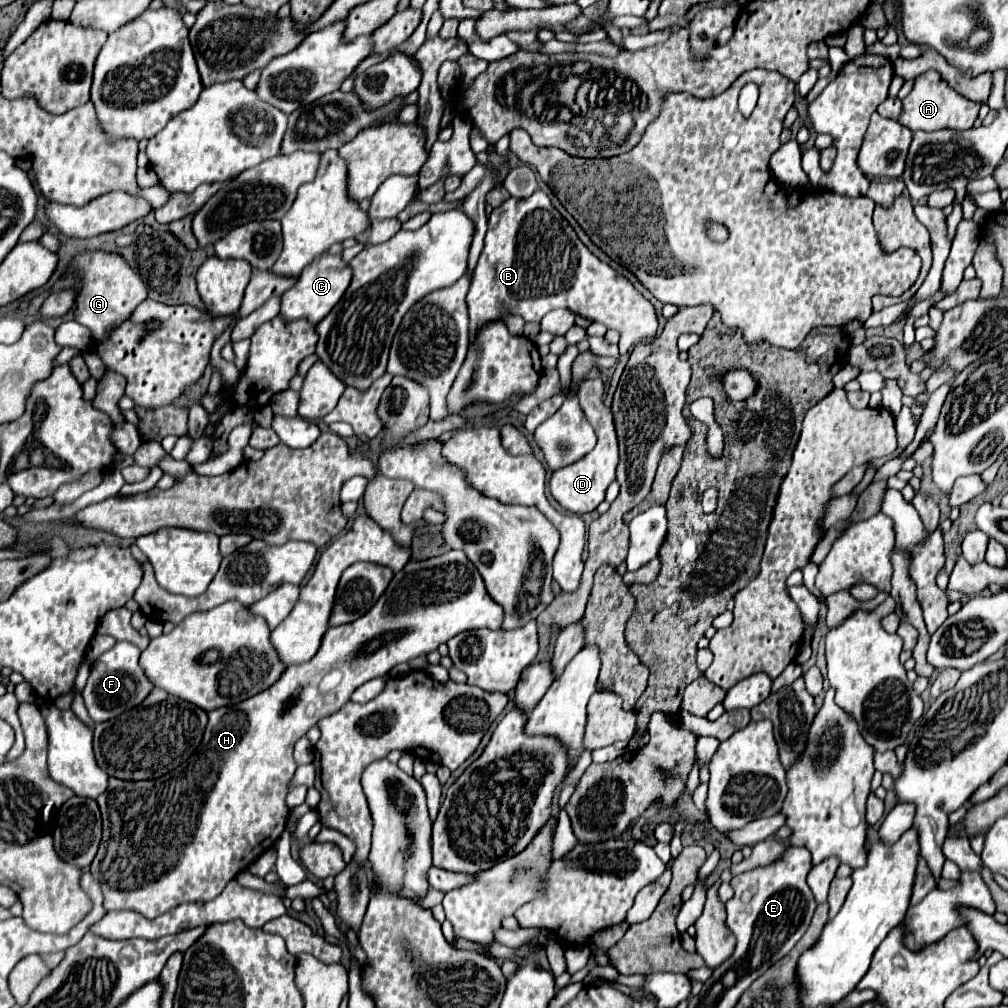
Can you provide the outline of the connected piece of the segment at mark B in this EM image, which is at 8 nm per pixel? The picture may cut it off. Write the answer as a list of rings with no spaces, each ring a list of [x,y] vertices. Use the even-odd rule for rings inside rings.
[[[536,190],[530,198],[508,198],[504,204],[492,210],[488,218],[486,244],[480,254],[480,262],[472,274],[472,284],[468,292],[468,310],[470,310],[470,338],[476,332],[478,324],[500,318],[504,312],[520,314],[526,322],[538,324],[544,314],[556,308],[566,308],[578,316],[600,322],[606,328],[620,332],[620,354],[626,354],[636,342],[652,340],[658,330],[658,316],[650,300],[646,300],[628,278],[620,276],[612,266],[596,258],[576,236],[574,228],[560,216],[552,206],[548,196],[542,190]]]

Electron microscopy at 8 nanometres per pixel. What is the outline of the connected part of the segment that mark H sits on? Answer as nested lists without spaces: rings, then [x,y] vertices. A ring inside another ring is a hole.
[[[450,550],[446,554],[440,554],[436,558],[428,558],[428,560],[414,560],[410,558],[408,564],[394,574],[392,582],[388,584],[386,592],[380,596],[380,600],[364,614],[360,616],[358,620],[350,622],[350,624],[344,624],[344,626],[336,626],[336,628],[328,628],[324,638],[322,638],[322,644],[316,652],[316,656],[308,662],[302,662],[302,664],[292,664],[288,666],[282,676],[266,690],[258,692],[256,696],[232,706],[232,708],[216,708],[216,710],[210,710],[208,712],[208,726],[206,726],[206,732],[204,732],[204,738],[202,738],[202,744],[200,748],[196,750],[196,756],[192,756],[186,764],[178,766],[170,778],[164,774],[162,778],[156,778],[156,780],[140,780],[140,782],[134,782],[134,780],[118,780],[118,778],[108,778],[108,788],[106,792],[102,792],[98,796],[98,806],[100,806],[100,812],[102,812],[102,820],[104,820],[104,832],[102,832],[102,842],[100,842],[100,848],[98,848],[98,854],[96,858],[92,860],[90,864],[90,874],[92,878],[102,886],[102,892],[104,892],[104,908],[106,910],[134,910],[134,912],[140,912],[144,914],[146,918],[156,918],[180,904],[186,904],[186,902],[208,902],[208,900],[214,900],[222,890],[224,886],[234,880],[242,870],[246,870],[250,864],[254,864],[260,854],[264,854],[268,848],[274,846],[274,842],[280,838],[280,834],[285,830],[287,820],[289,817],[289,810],[286,806],[286,796],[288,794],[288,782],[296,770],[296,764],[294,764],[294,758],[292,758],[292,748],[294,744],[312,728],[316,726],[316,722],[324,716],[330,716],[334,714],[336,710],[340,710],[352,696],[352,692],[362,686],[364,682],[372,680],[372,678],[378,678],[386,672],[390,672],[390,668],[394,668],[396,664],[400,662],[410,662],[418,656],[424,656],[432,650],[436,650],[442,642],[448,642],[452,636],[464,632],[464,630],[474,630],[474,628],[490,628],[490,630],[498,630],[502,628],[502,622],[504,622],[504,608],[492,600],[492,596],[488,594],[486,586],[484,586],[484,580],[480,576],[480,572],[472,566],[472,562],[460,552],[460,550]]]

